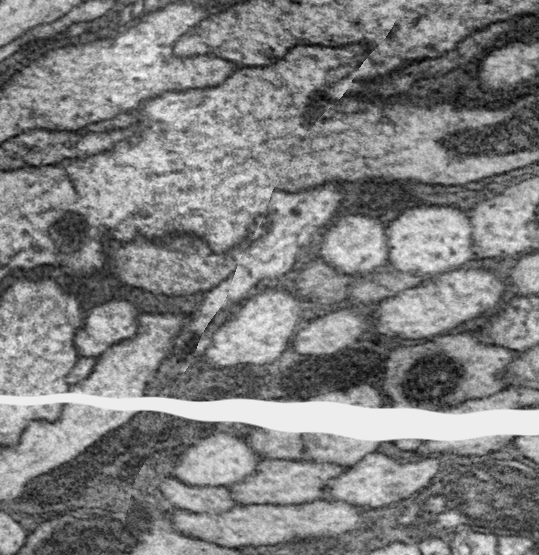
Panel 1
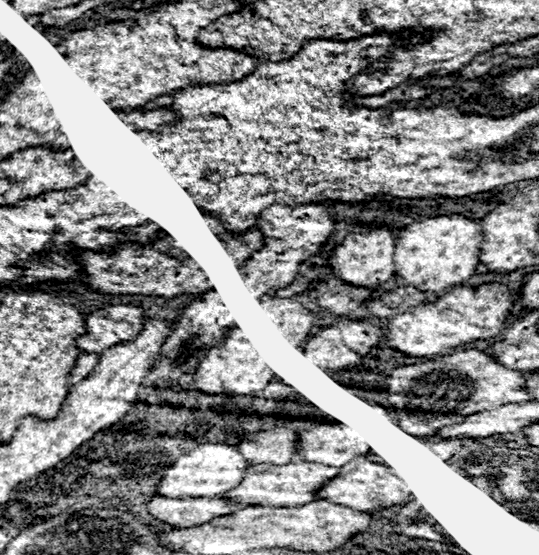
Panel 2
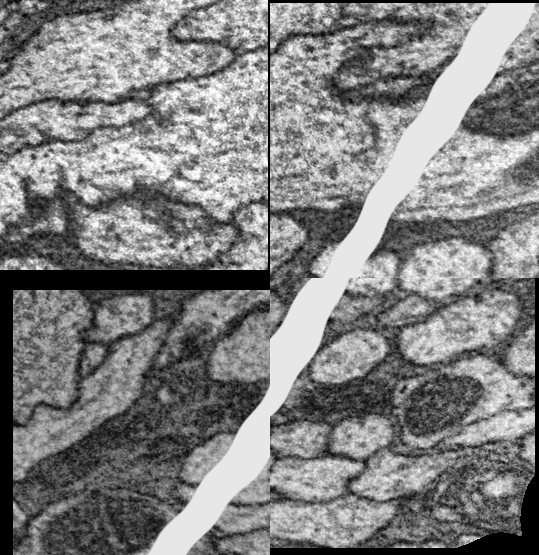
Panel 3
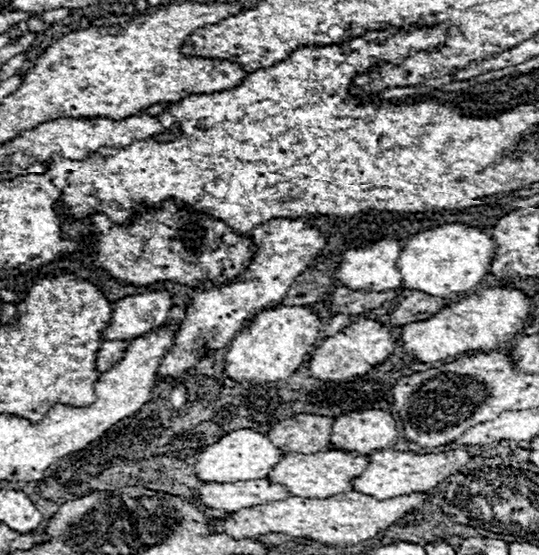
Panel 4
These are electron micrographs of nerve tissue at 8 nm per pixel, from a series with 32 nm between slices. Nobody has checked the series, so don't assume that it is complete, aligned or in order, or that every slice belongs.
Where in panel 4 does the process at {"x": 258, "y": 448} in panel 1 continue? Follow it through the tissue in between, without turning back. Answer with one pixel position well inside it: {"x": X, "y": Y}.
{"x": 301, "y": 434}

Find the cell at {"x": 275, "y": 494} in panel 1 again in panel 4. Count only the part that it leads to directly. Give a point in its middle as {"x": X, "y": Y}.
{"x": 322, "y": 475}

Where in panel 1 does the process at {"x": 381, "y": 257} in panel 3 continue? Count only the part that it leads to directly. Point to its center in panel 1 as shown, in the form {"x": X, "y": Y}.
{"x": 357, "y": 245}

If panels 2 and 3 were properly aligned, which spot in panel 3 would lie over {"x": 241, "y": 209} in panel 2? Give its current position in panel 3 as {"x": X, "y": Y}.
{"x": 221, "y": 204}

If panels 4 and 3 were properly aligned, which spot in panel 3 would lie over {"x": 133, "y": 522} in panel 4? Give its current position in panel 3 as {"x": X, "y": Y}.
{"x": 120, "y": 524}

